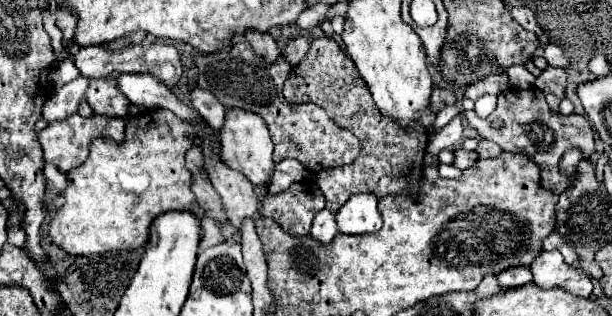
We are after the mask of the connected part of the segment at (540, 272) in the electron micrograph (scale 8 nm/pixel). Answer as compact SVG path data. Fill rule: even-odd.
M544 251L540 253L532 267L534 283L542 289L552 289L552 287L562 287L572 295L578 297L590 297L592 293L592 281L588 273L574 269L572 265L566 265L560 251Z

